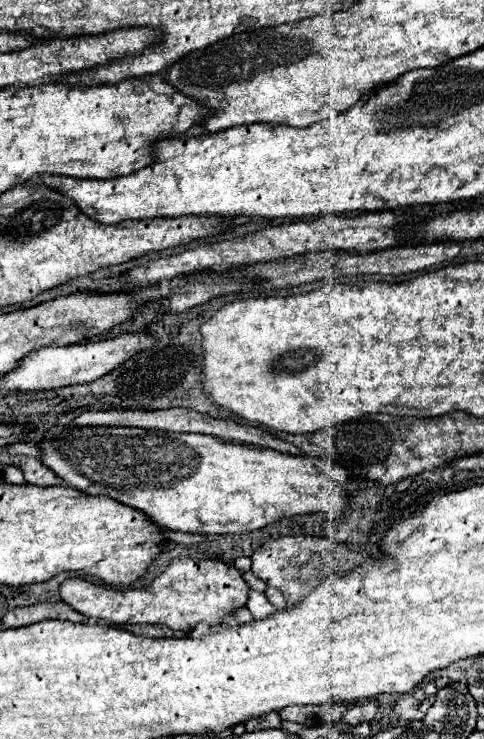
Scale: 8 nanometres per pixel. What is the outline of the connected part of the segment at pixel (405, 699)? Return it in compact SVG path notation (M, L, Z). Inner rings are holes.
M403 694L395 702L393 710L403 718L403 720L419 720L419 702L413 694Z

